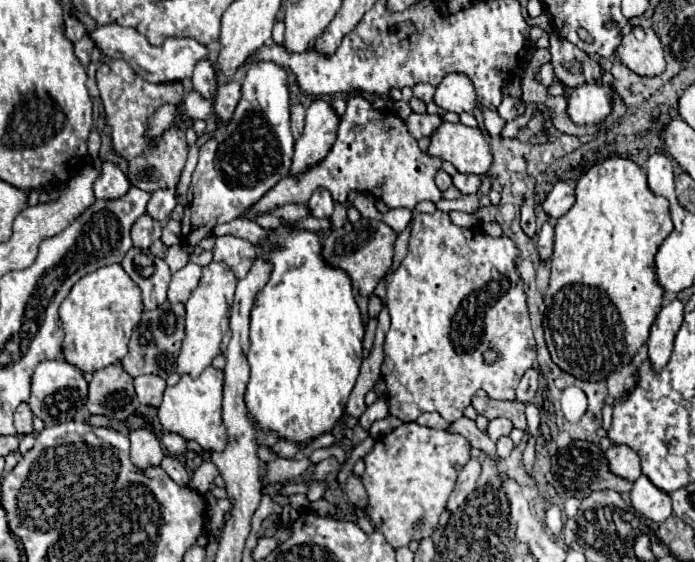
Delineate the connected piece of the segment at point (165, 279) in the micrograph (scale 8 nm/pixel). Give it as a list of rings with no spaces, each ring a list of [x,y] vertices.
[[[132,247],[122,259],[122,267],[142,289],[146,309],[156,309],[160,303],[166,301],[166,291],[172,273],[164,259],[154,257],[150,251]]]

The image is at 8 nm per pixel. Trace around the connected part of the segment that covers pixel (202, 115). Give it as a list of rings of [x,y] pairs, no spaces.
[[[190,91],[184,99],[184,107],[186,107],[186,113],[192,121],[196,119],[208,119],[208,115],[212,113],[212,103],[202,99],[196,91]]]

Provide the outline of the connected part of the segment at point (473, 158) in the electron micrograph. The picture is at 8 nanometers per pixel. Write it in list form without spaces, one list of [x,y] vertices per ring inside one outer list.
[[[444,121],[432,135],[428,153],[440,157],[442,161],[450,161],[460,173],[484,175],[492,165],[486,133],[462,123]]]

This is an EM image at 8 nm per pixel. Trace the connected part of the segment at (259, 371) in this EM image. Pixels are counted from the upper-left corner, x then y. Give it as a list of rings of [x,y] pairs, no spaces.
[[[284,223],[276,229],[270,229],[268,239],[262,239],[258,251],[258,257],[262,261],[268,261],[272,265],[272,273],[268,283],[260,289],[260,293],[256,293],[256,305],[252,307],[250,313],[250,351],[248,351],[248,363],[250,363],[250,381],[248,381],[248,389],[246,389],[246,407],[250,411],[250,415],[256,419],[256,427],[260,431],[276,431],[280,437],[290,439],[290,441],[298,441],[298,443],[308,443],[312,437],[330,431],[342,417],[346,401],[352,393],[352,387],[358,379],[360,373],[360,365],[362,365],[362,337],[364,337],[364,323],[358,311],[358,305],[354,301],[352,295],[352,283],[348,273],[344,273],[344,269],[336,269],[334,265],[328,265],[320,253],[322,243],[320,243],[320,235],[316,231],[306,231],[306,229],[294,229],[290,223]]]

